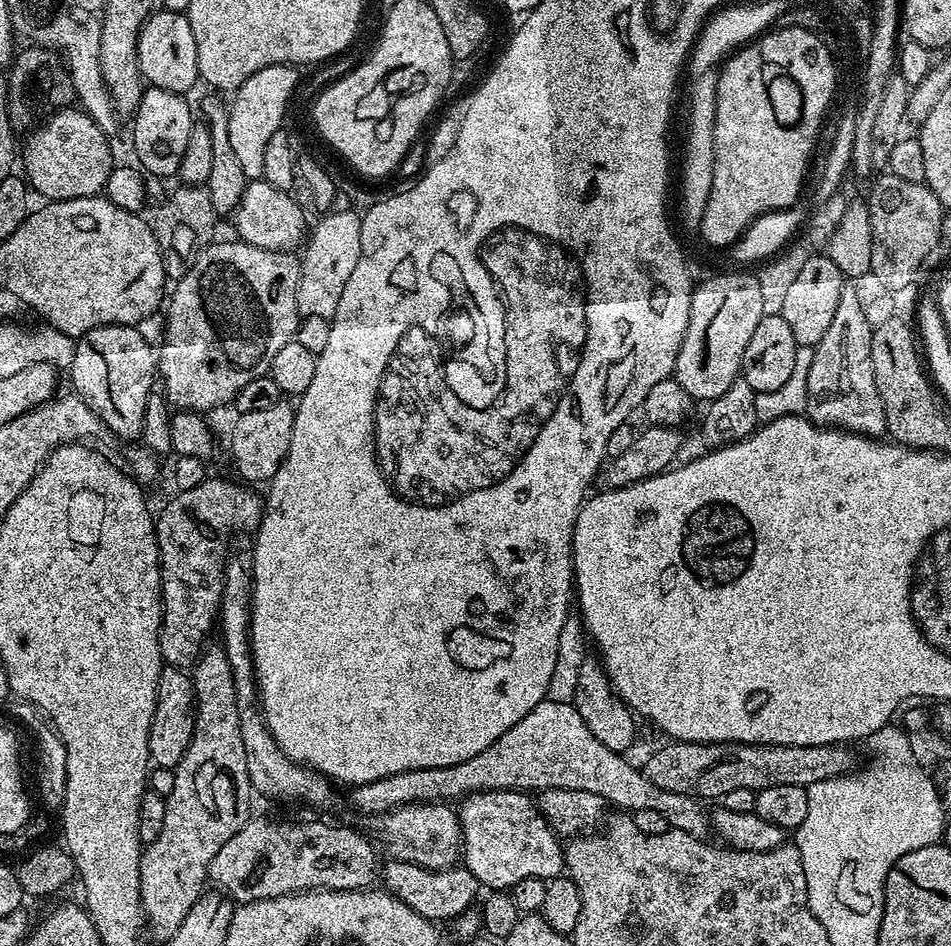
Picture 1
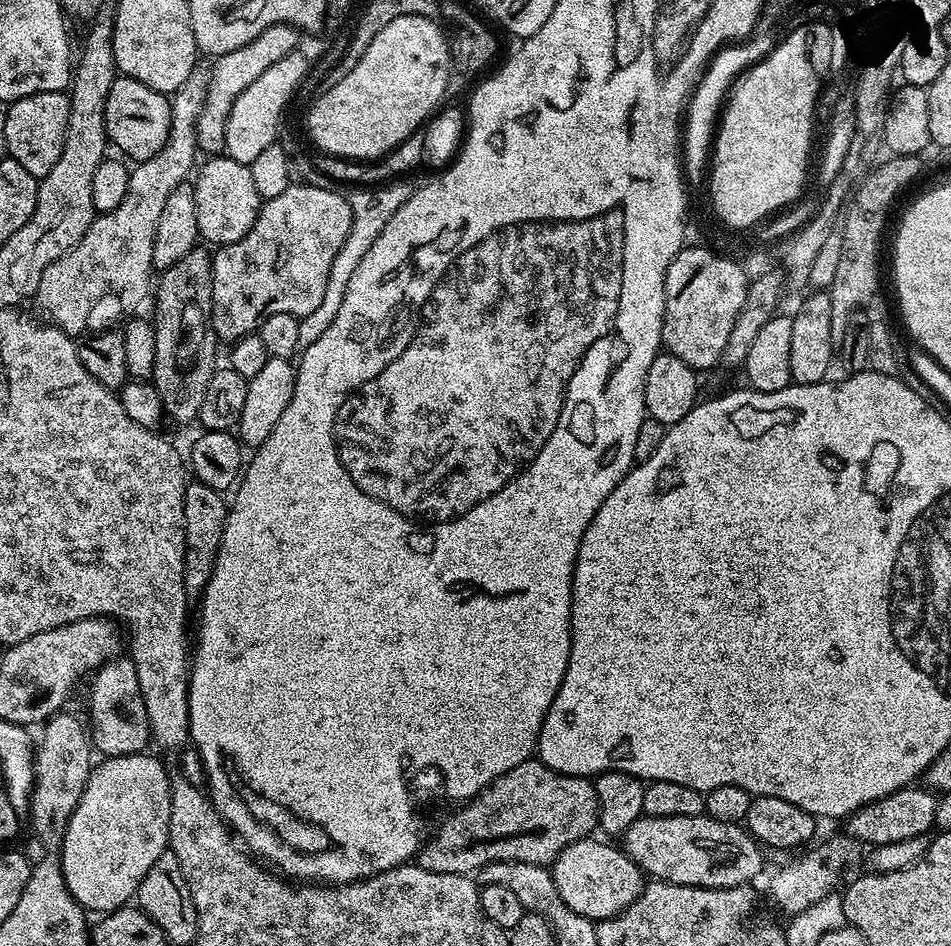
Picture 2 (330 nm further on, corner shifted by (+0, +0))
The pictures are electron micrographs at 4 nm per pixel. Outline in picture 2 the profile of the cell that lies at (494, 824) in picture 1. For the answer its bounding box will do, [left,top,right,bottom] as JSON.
[550,839,646,922]

